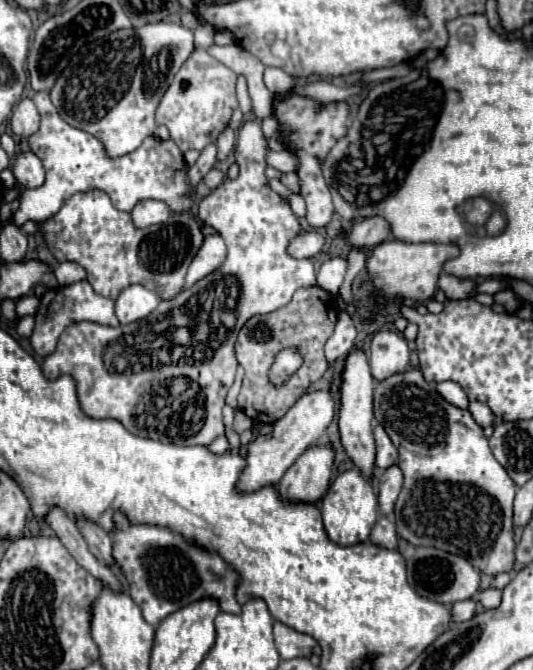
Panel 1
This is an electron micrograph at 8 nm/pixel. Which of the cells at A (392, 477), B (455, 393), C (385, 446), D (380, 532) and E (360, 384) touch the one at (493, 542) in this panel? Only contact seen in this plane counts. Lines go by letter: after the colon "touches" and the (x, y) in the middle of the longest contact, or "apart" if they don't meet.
A: touches (400, 489)
B: touches (446, 399)
C: touches (390, 439)
D: touches (396, 530)
E: touches (372, 403)

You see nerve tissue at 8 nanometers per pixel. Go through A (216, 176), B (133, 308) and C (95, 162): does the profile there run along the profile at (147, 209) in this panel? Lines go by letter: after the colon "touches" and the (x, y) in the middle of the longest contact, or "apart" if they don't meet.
A: apart
B: apart
C: touches (153, 199)

